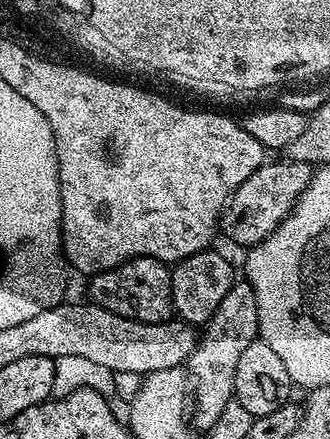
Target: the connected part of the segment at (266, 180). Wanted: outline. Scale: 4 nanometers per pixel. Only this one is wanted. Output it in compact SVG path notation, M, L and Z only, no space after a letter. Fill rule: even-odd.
M290 159L283 161L267 161L259 170L251 173L243 185L233 191L230 202L222 212L219 229L233 242L248 249L257 246L281 224L290 214L297 199L312 179L312 166L305 162Z

